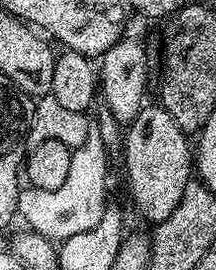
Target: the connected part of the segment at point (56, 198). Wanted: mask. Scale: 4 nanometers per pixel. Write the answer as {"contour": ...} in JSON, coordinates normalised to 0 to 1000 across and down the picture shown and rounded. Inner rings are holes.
{"contour":[[[435,481],[403,485],[370,530],[333,559],[333,615],[315,630],[315,659],[259,704],[185,704],[134,689],[106,693],[83,715],[79,796],[125,848],[148,859],[181,859],[218,881],[301,881],[324,870],[361,870],[394,859],[407,837],[444,830],[468,796],[481,793],[500,759],[491,737],[491,533],[472,504]]]}

